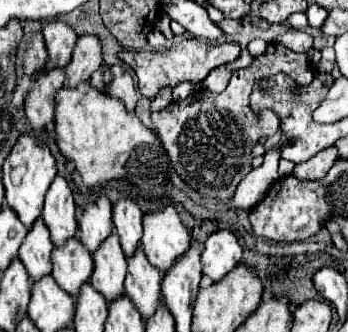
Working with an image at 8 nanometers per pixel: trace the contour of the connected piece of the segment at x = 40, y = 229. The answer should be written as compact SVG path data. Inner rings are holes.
M39 218L25 236L23 246L19 250L19 260L27 268L27 274L33 282L51 274L51 252L53 242L49 240L49 230L43 226L43 220Z

